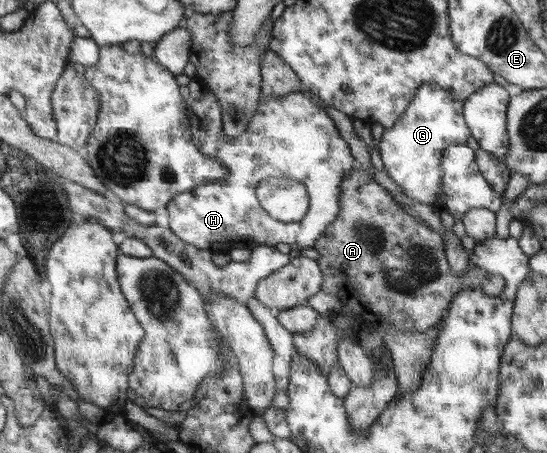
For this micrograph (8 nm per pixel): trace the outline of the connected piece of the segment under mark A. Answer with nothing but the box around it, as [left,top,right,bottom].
[314,170,505,333]

